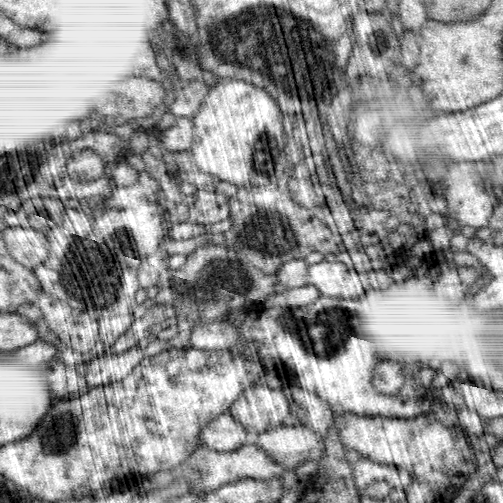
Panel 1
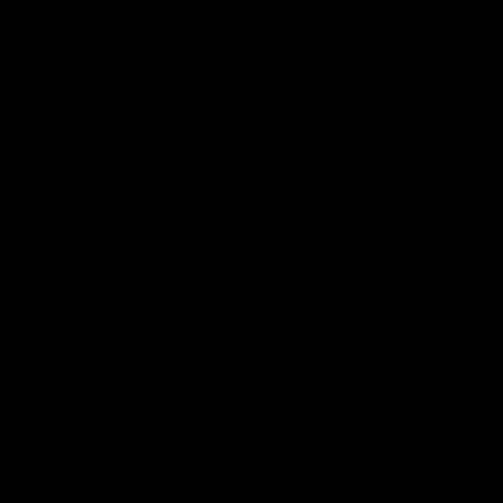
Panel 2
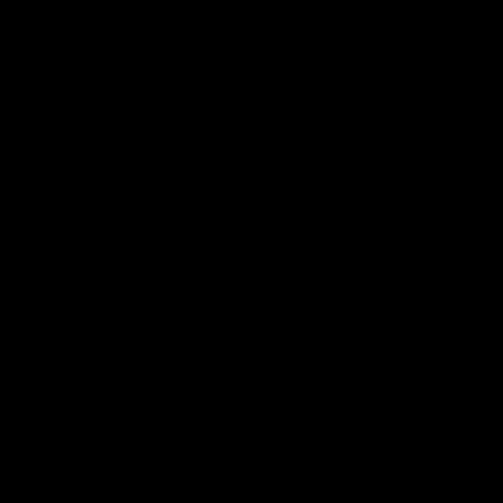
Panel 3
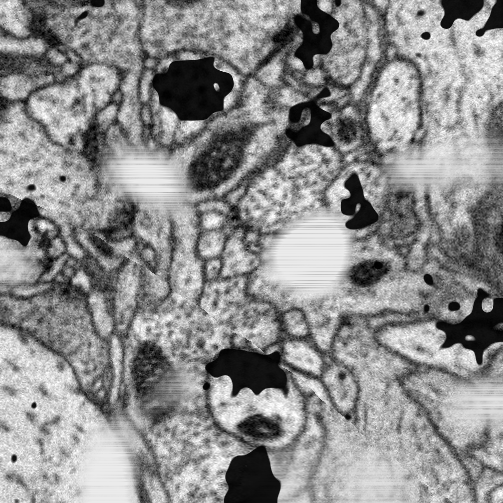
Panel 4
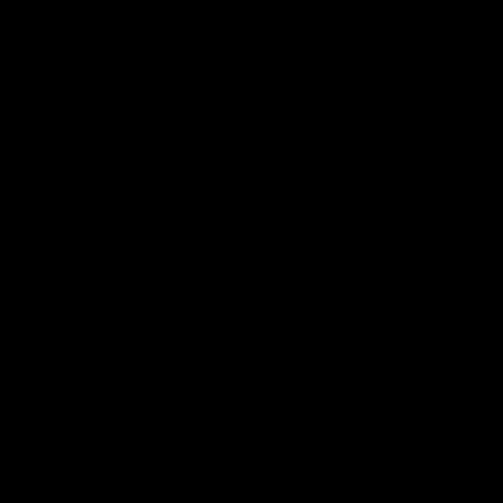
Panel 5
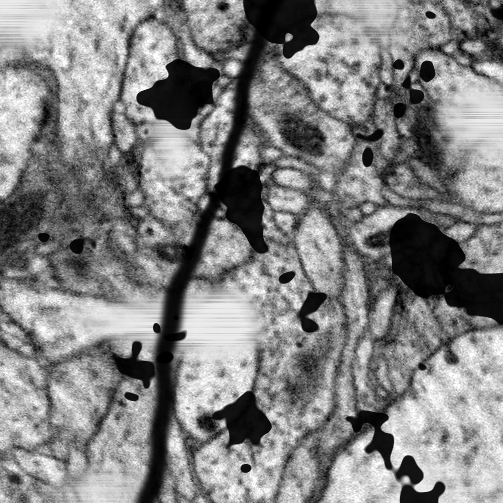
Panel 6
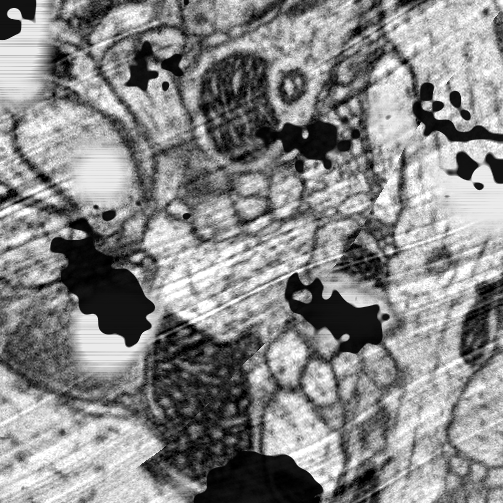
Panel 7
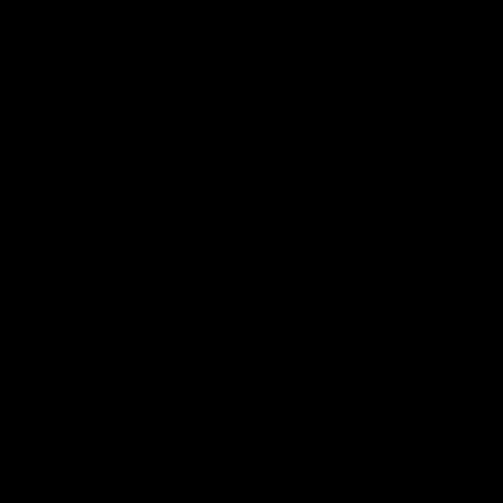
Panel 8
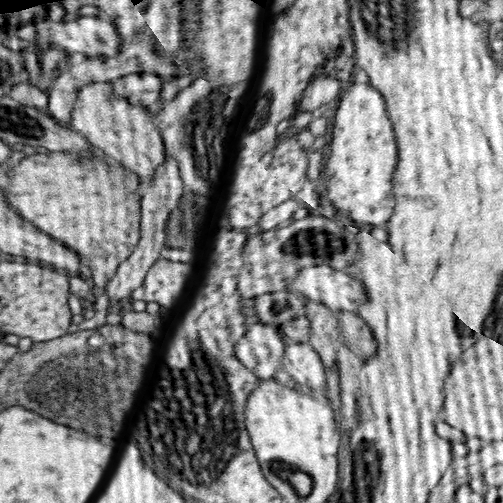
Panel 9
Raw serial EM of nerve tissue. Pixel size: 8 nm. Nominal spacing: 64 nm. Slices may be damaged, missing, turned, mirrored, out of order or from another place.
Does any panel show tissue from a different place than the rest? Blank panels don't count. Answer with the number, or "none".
1

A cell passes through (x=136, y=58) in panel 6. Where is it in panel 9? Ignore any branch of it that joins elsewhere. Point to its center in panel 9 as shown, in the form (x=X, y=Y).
(x=357, y=163)

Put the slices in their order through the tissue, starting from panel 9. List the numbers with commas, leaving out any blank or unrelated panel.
9, 7, 4, 6

